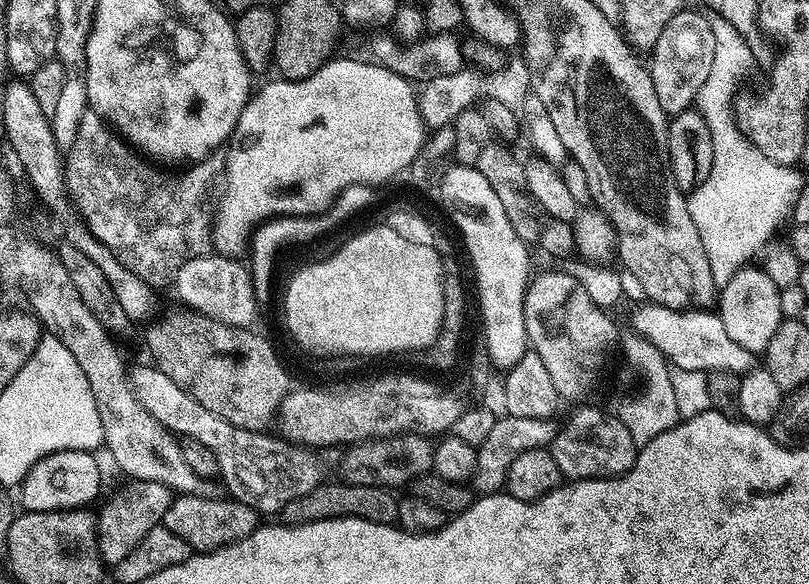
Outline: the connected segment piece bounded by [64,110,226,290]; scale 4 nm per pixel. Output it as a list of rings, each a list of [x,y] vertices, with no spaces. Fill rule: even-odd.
[[[87,111],[82,114],[82,120],[78,122],[77,133],[74,134],[74,142],[66,150],[64,156],[64,181],[68,183],[68,194],[71,203],[76,204],[75,211],[79,213],[88,229],[92,231],[94,236],[101,240],[111,252],[118,258],[118,262],[122,262],[122,266],[126,266],[126,270],[130,270],[134,274],[138,274],[138,278],[142,278],[149,284],[153,290],[161,290],[173,283],[178,274],[178,270],[182,266],[186,266],[186,262],[190,262],[199,256],[209,255],[213,251],[213,225],[214,225],[214,198],[212,202],[212,191],[221,183],[222,177],[226,172],[226,160],[223,155],[213,154],[201,160],[199,164],[193,164],[185,167],[183,170],[165,170],[163,167],[157,166],[155,163],[149,162],[139,151],[133,150],[109,125],[94,111]]]

